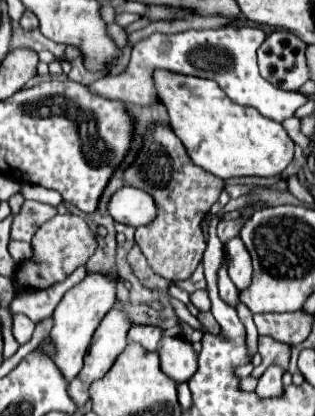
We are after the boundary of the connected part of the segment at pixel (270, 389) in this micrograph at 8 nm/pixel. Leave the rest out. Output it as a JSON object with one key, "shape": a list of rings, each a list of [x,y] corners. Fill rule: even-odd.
{"shape":[[[270,365],[270,367],[264,371],[264,375],[258,379],[256,395],[258,395],[260,399],[282,395],[282,367]]]}

